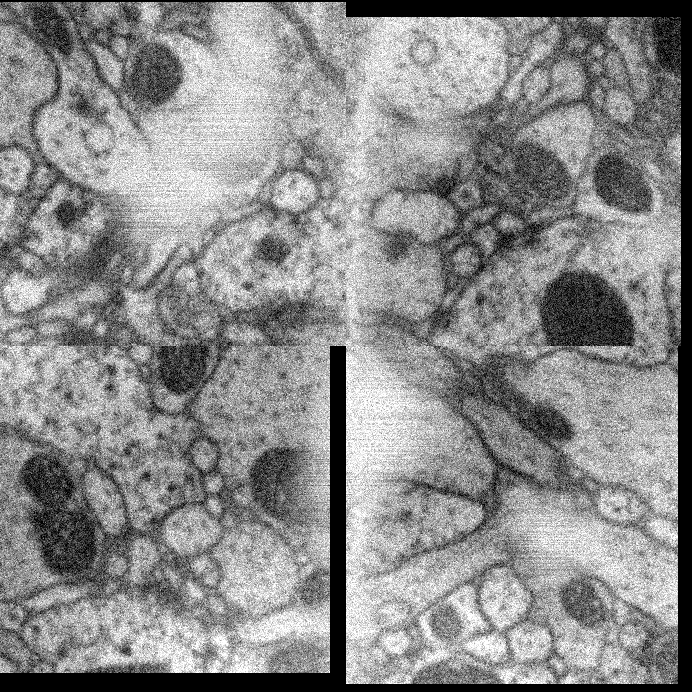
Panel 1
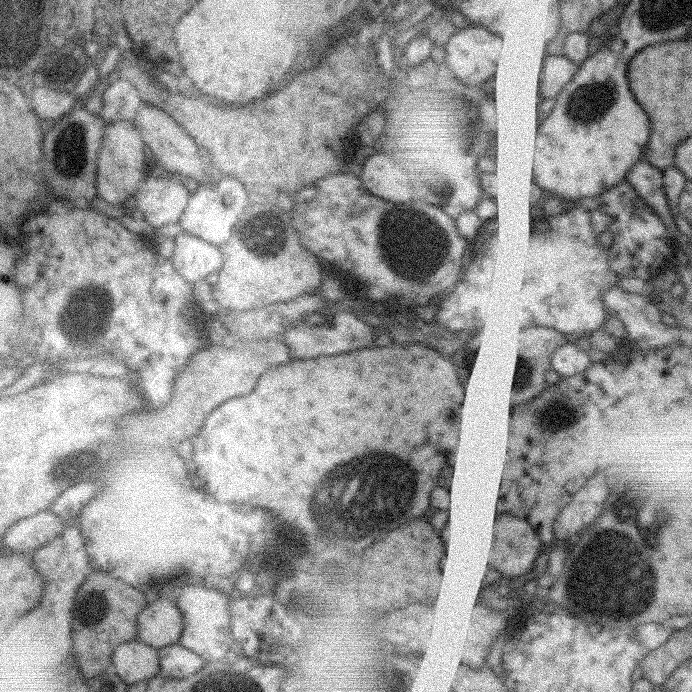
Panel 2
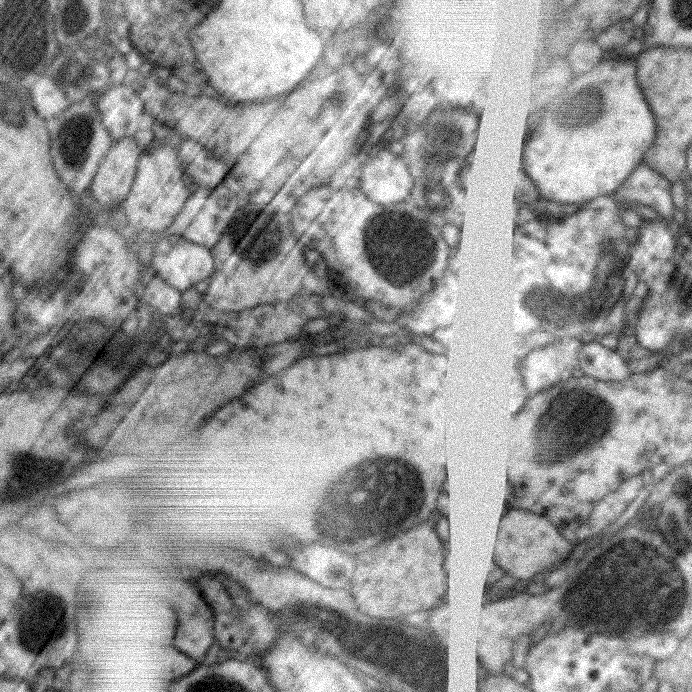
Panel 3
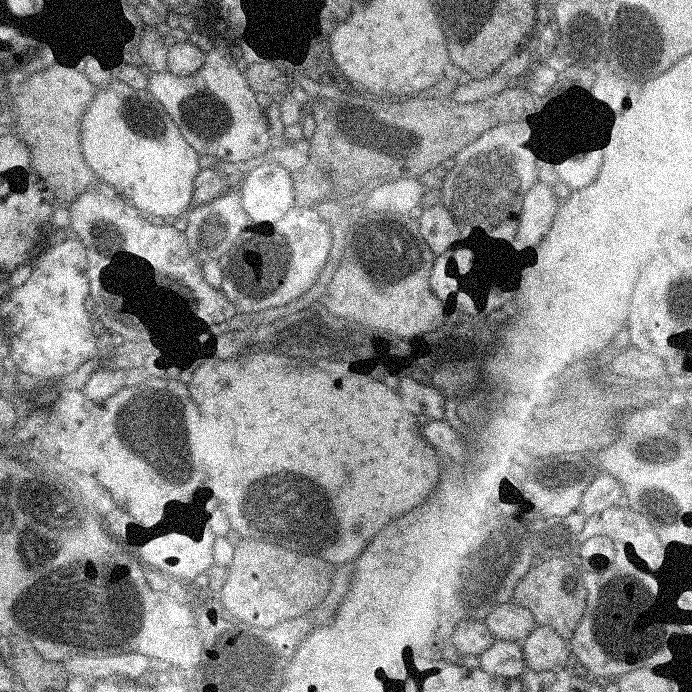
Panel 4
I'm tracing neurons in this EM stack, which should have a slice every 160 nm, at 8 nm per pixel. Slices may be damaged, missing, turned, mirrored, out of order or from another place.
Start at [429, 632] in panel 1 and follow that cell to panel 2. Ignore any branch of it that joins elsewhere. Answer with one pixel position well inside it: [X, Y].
[205, 612]

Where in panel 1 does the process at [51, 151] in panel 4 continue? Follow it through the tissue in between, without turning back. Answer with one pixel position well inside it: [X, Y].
[14, 70]

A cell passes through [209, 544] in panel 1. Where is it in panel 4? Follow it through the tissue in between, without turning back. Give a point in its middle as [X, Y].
[182, 548]

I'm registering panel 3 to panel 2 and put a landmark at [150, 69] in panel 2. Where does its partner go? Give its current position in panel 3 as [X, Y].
[153, 70]

